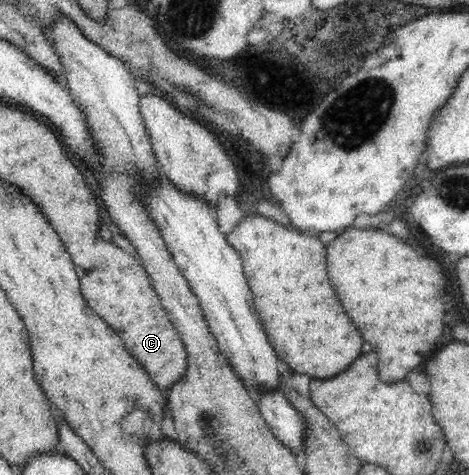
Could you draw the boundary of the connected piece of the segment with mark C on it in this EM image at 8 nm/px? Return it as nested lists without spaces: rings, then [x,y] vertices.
[[[98,236],[97,248],[101,250],[101,260],[95,268],[81,276],[81,290],[89,308],[103,318],[109,328],[117,330],[123,338],[127,352],[148,372],[160,390],[169,392],[170,388],[185,376],[187,351],[180,334],[169,321],[159,295],[147,277],[145,268],[137,260],[115,243]]]

